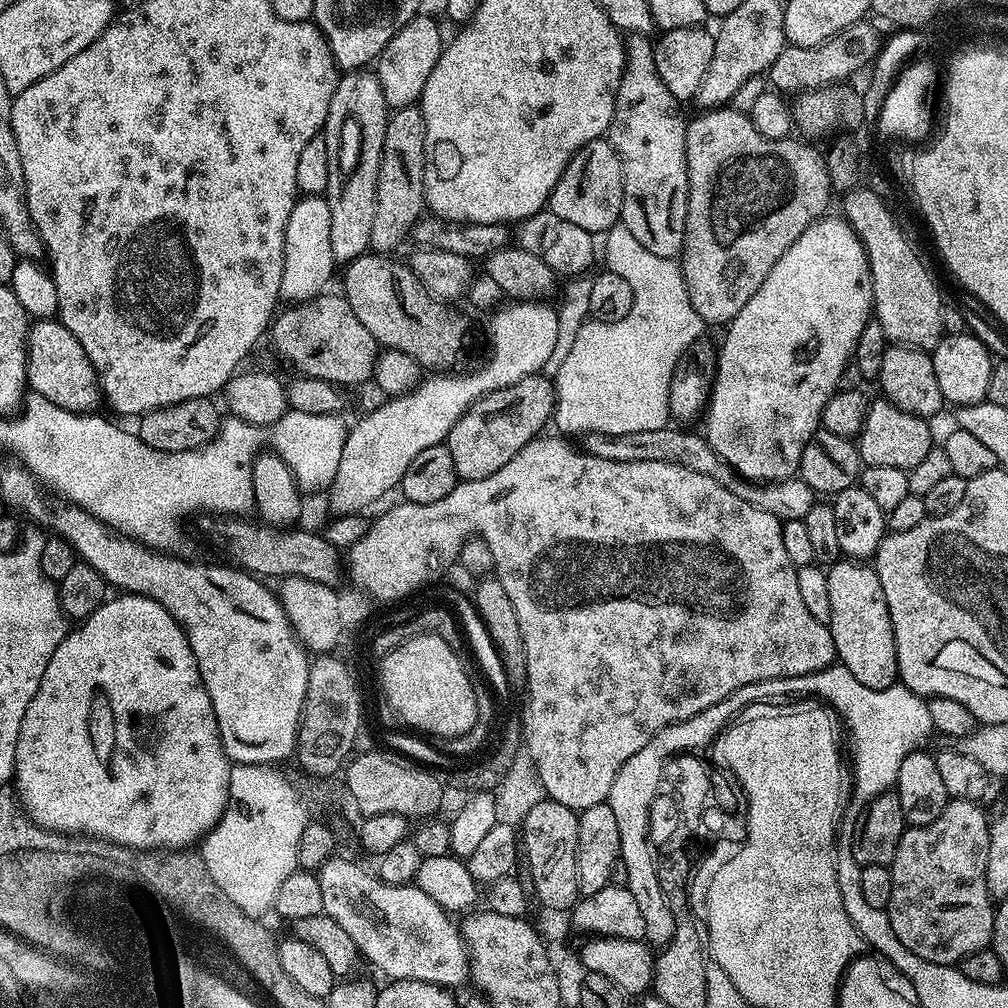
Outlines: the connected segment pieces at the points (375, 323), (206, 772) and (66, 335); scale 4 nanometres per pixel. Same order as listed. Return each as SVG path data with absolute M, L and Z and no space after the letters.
M369 250L347 261L342 294L377 345L402 350L425 369L439 369L439 364L448 364L459 354L464 344L464 320L451 312L447 303L429 296L407 263L399 264L392 258Z
M120 594L115 598L105 600L103 606L98 610L94 610L94 614L87 616L84 621L77 623L75 627L69 631L64 637L64 641L58 646L58 650L54 650L54 654L50 654L50 662L46 662L46 674L42 674L42 682L38 686L38 694L34 694L34 698L30 702L30 706L26 706L26 718L22 718L22 730L18 734L18 746L16 747L16 771L14 773L14 784L20 787L22 802L30 816L37 823L44 827L48 827L53 831L63 831L70 834L95 834L97 837L113 840L116 843L126 844L135 848L160 848L161 846L192 846L195 842L203 841L208 831L220 821L222 814L228 805L228 783L230 782L230 774L232 768L227 754L222 746L222 738L218 730L218 722L214 718L214 706L210 702L210 694L206 690L206 686L202 682L202 674L198 670L198 662L194 658L194 650L190 650L190 642L186 638L186 634L178 626L178 622L173 616L158 602L154 602L145 596L133 596L131 594Z
M56 318L36 320L28 329L27 387L67 412L91 413L95 409L92 407L102 400L100 381L90 358L86 358L86 350L82 350L82 342Z

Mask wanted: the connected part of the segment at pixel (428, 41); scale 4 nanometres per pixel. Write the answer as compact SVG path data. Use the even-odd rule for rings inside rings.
M417 14L382 50L382 54L374 61L374 71L382 86L382 94L386 94L389 109L413 107L419 101L422 90L426 90L426 82L434 71L434 62L438 62L440 53L446 43L440 37L440 28L425 14Z

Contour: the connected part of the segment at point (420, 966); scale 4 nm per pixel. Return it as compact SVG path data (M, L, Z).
M341 854L329 858L318 871L318 886L322 886L323 915L334 918L358 946L361 957L368 960L380 972L392 980L417 980L438 984L442 988L455 989L455 984L467 981L470 976L470 951L465 937L456 929L451 915L444 911L430 894L426 894L415 883L387 884L375 871L367 872L360 864L347 860Z

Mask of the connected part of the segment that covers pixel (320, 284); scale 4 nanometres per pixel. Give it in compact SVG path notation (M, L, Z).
M301 195L286 222L286 250L280 295L288 302L303 302L325 291L332 267L338 262L330 250L330 206L324 196Z

